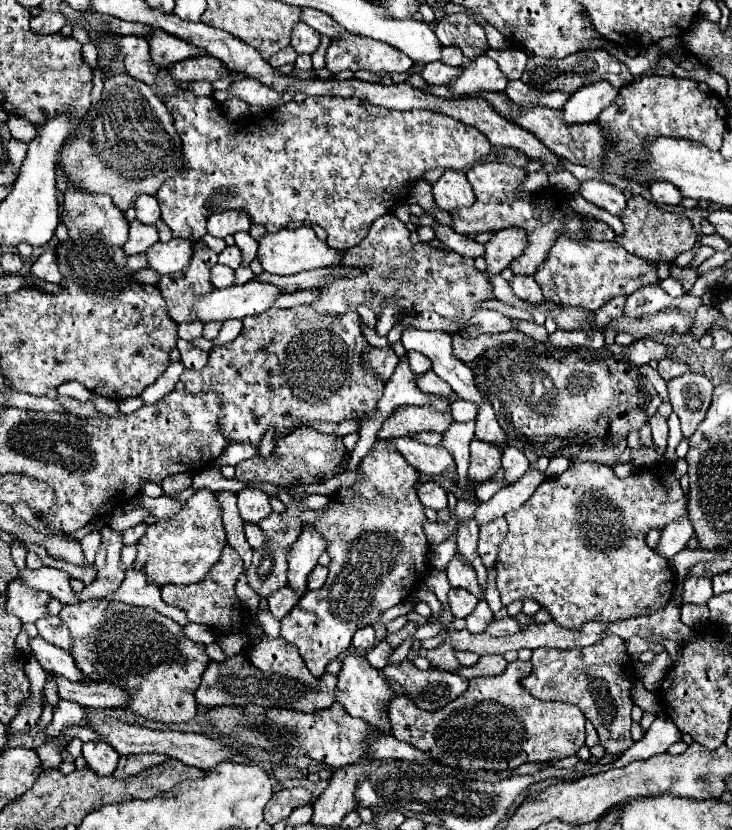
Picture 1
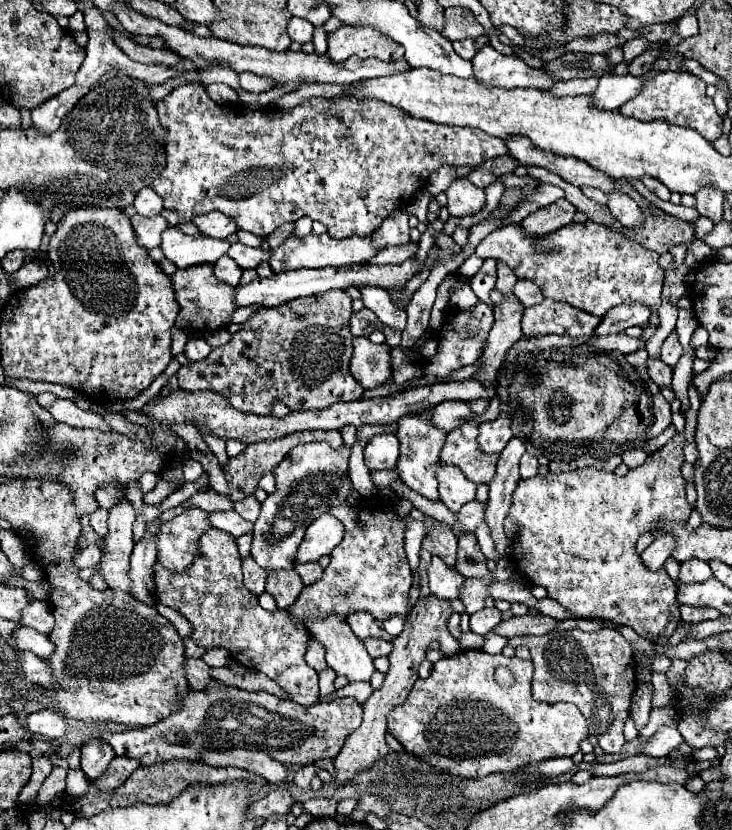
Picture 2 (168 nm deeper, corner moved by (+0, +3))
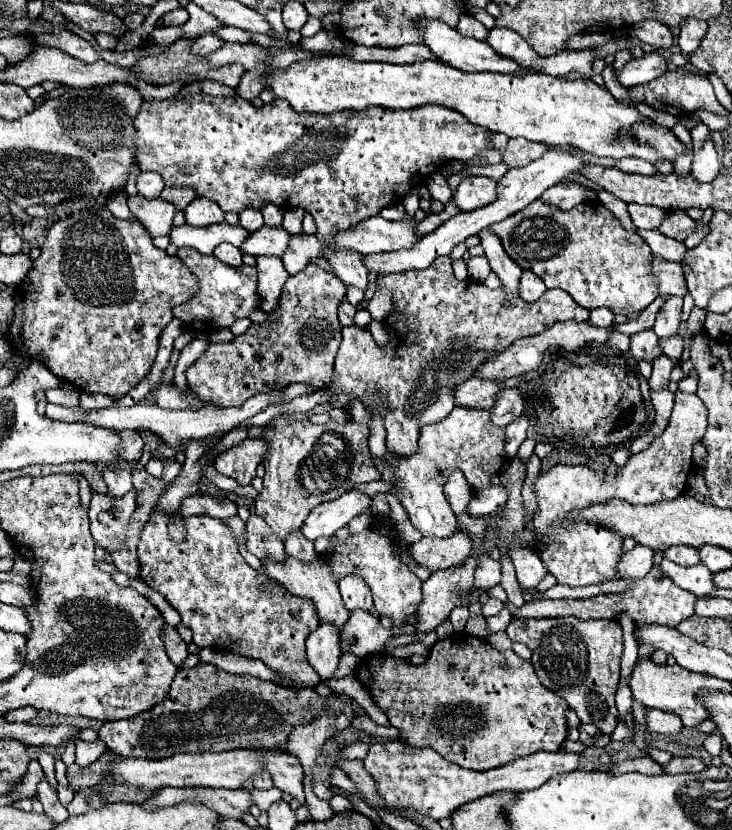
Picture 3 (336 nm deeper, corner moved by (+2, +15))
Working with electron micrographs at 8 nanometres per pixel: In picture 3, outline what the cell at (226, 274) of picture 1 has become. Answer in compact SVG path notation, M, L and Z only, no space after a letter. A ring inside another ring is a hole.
M221 243L219 247L215 247L213 255L215 255L219 261L223 261L223 263L227 263L227 265L231 265L231 267L239 267L239 265L243 263L243 261L241 261L241 251L239 251L237 247L229 245L229 243Z

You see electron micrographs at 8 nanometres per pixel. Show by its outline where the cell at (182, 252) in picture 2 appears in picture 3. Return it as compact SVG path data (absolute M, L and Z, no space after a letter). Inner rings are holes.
M223 221L209 227L191 227L191 225L173 227L169 237L171 243L175 243L177 247L193 247L203 255L211 255L213 249L221 243L231 243L241 249L249 233L241 229L241 225L229 225L227 221Z

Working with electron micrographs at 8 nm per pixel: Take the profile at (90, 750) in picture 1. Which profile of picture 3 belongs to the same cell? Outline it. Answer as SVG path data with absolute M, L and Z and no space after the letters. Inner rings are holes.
M99 739L93 741L93 743L77 741L75 745L77 745L77 765L81 765L81 767L91 765L93 761L97 761L101 757L101 753L107 751L107 747Z

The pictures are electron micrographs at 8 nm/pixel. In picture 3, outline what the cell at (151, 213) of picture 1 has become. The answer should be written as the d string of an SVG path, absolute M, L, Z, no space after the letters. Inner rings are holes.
M141 173L139 179L137 179L137 193L147 197L147 199L159 197L163 187L165 187L165 181L157 173Z

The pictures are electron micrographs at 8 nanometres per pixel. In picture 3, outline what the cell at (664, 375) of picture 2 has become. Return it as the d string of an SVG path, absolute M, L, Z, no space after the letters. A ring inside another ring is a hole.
M651 329L631 335L631 349L629 349L629 353L637 361L655 361L661 355L661 351L657 347L657 335Z

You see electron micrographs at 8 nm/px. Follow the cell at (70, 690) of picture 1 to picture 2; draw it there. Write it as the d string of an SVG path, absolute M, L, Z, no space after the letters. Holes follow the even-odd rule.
M25 651L23 659L19 661L21 677L25 677L31 683L37 683L45 689L55 689L55 675L51 673L51 665L47 665L45 659L39 659L37 655Z

